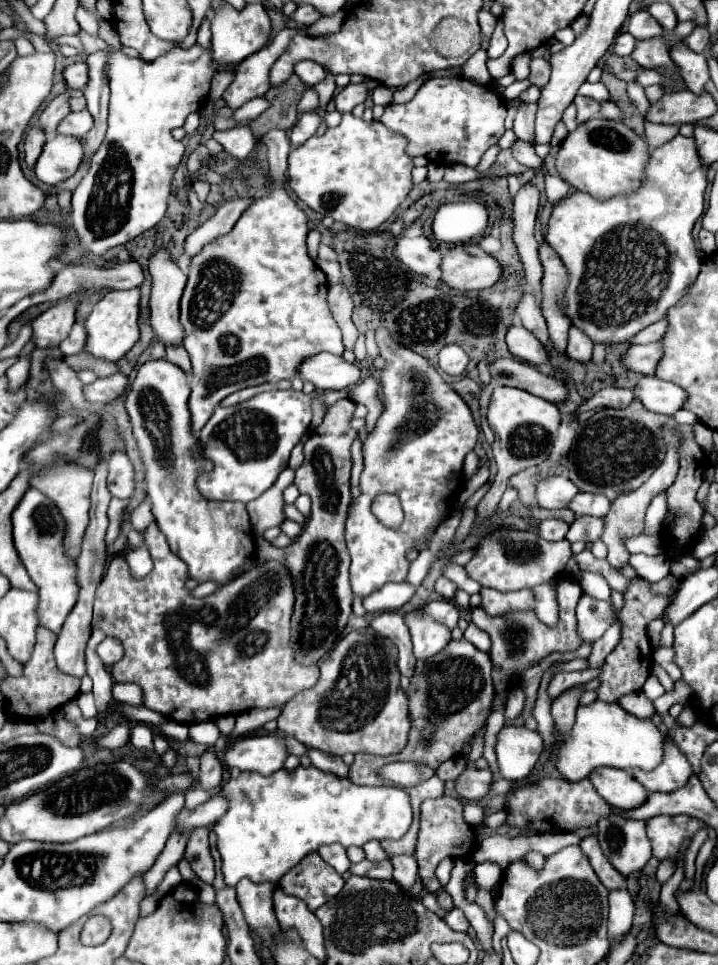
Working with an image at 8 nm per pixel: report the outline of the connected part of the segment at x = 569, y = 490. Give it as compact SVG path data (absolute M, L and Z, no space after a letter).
M548 476L538 482L536 502L542 508L556 510L556 508L566 508L576 494L578 488L566 476Z

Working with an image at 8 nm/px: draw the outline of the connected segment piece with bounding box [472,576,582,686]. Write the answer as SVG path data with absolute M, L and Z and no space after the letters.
M558 576L552 580L552 586L556 590L558 606L560 606L560 620L554 628L548 628L544 622L540 622L534 610L532 612L508 612L506 616L490 616L484 612L482 606L472 610L472 622L480 630L488 632L488 636L492 640L490 656L492 656L494 666L504 670L504 674L512 686L518 684L518 676L526 668L530 668L544 656L548 656L552 652L576 650L582 644L582 640L576 634L576 616L574 616L574 604L578 604L578 596L582 596L580 584L576 580L572 580L570 576Z

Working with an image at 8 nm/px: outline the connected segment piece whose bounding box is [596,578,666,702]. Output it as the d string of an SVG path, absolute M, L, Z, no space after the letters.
M634 578L630 580L630 588L624 592L624 606L618 612L618 620L622 626L622 638L618 646L606 656L602 672L598 676L600 686L598 686L598 700L602 702L616 702L620 696L638 692L646 678L650 676L650 660L652 660L652 650L650 650L650 640L646 636L646 624L652 620L660 618L666 608L666 600L662 596L654 596L650 592L650 582L644 578Z

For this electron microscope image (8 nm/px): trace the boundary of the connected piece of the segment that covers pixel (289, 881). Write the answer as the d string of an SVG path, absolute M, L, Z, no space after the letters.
M314 852L302 864L296 864L280 880L280 886L286 894L302 898L310 910L316 910L342 890L344 878Z

